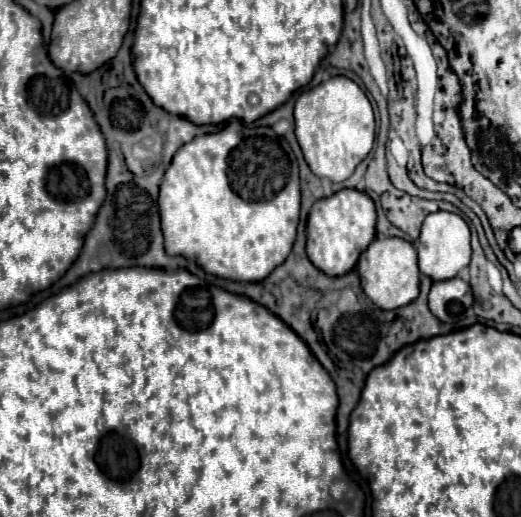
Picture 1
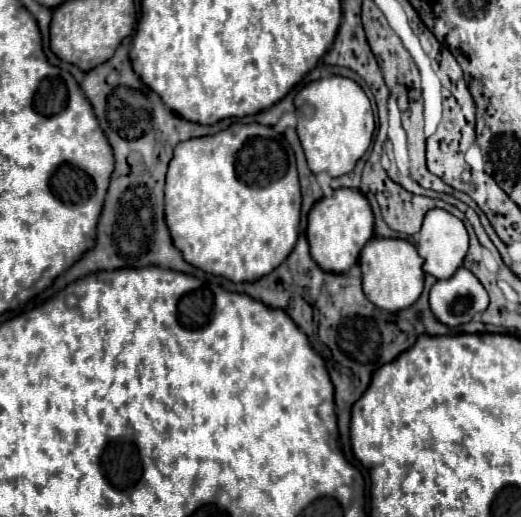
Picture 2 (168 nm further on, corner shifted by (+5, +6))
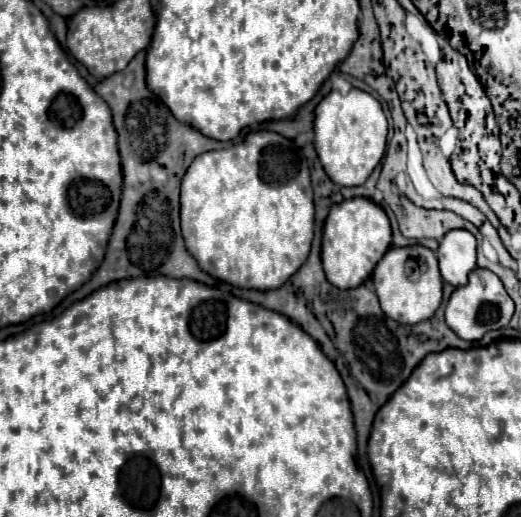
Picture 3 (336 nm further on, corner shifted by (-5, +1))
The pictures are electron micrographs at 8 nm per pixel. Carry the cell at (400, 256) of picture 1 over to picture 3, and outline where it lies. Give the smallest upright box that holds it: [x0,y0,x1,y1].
[371,244,443,324]

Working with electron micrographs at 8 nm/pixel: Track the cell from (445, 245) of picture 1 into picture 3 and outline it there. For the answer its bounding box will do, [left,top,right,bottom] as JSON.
[437,230,477,286]

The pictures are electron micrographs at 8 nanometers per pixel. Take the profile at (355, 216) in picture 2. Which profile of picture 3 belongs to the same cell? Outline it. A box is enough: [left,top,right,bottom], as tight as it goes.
[321,198,391,290]

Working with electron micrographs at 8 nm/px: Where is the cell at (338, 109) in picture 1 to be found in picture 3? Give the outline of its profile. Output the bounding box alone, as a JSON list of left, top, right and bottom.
[315,88,389,186]

